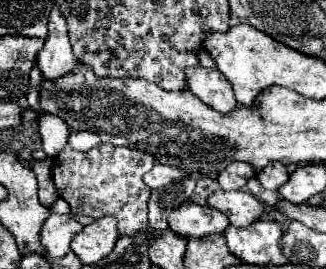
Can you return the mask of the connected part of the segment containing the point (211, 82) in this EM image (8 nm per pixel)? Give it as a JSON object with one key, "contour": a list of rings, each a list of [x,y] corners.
{"contour":[[[186,68],[186,78],[188,78],[188,90],[194,92],[204,104],[212,106],[218,112],[232,112],[236,108],[236,98],[232,92],[230,82],[222,76],[222,72],[212,70],[212,68]]]}

